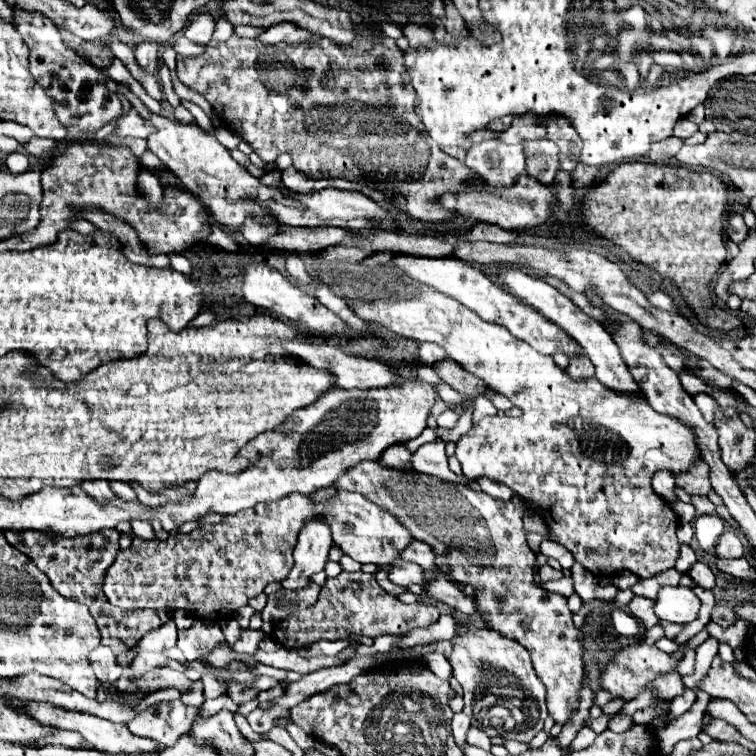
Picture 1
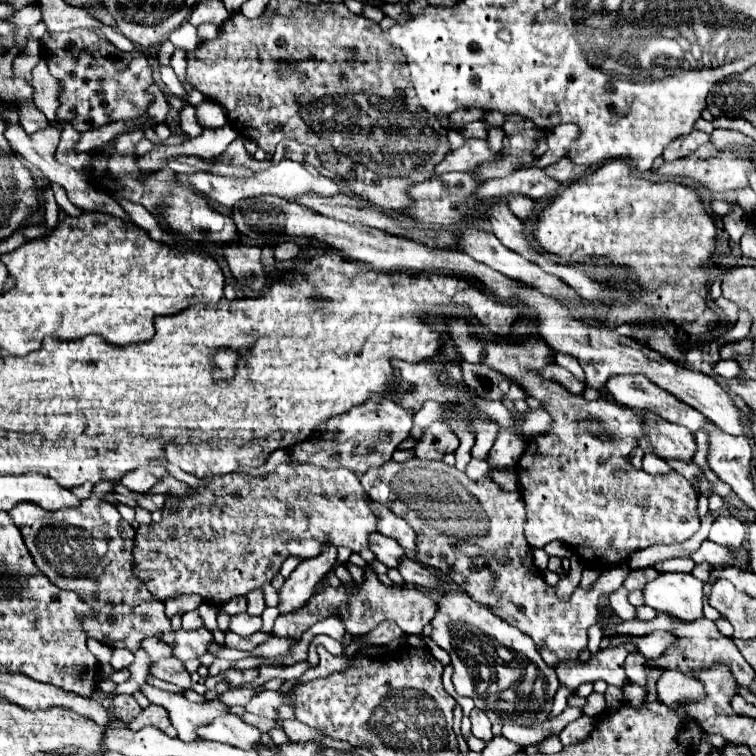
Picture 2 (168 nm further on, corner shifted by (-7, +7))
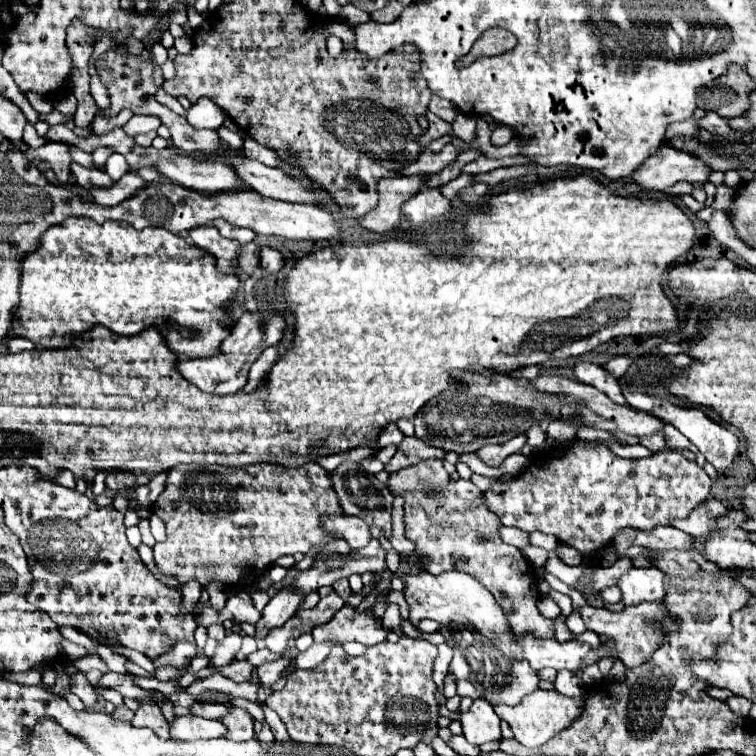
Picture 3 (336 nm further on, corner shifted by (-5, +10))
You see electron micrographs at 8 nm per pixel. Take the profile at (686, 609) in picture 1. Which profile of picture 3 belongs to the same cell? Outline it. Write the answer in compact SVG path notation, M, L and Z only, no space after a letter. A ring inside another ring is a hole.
M657 567L629 569L617 583L623 593L623 603L625 605L639 605L643 601L663 599L665 597L663 579L665 579L665 573Z

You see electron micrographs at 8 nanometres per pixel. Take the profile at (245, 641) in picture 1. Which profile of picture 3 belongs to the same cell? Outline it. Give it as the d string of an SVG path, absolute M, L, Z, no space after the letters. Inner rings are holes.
M245 591L231 595L227 599L227 605L221 611L221 615L225 619L233 619L237 623L251 623L251 625L255 625L255 621L261 617L261 613L253 607L253 603Z

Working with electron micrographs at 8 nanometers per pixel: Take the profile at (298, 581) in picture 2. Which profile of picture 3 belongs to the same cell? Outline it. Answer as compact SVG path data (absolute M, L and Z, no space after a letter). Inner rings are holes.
M295 587L275 591L271 601L261 611L261 619L255 625L255 629L257 629L255 637L265 637L269 629L285 625L287 619L293 617L301 609L303 601L305 601L305 595Z

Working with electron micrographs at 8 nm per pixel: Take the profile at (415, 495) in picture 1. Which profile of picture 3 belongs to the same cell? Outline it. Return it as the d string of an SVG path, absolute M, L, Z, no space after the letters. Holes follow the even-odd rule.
M425 459L417 465L399 469L389 475L387 489L393 497L403 497L403 519L405 519L405 537L415 543L415 551L421 555L423 569L437 575L443 573L443 569L457 569L465 571L471 577L475 577L479 583L483 583L497 599L497 603L503 607L505 617L517 637L537 637L537 639L555 639L555 619L547 619L539 613L537 601L539 601L539 587L535 581L535 571L525 565L525 557L517 547L511 547L503 543L499 537L501 523L497 521L497 515L483 505L483 491L477 489L473 481L457 479L453 481L451 475L443 469L443 463L437 459Z

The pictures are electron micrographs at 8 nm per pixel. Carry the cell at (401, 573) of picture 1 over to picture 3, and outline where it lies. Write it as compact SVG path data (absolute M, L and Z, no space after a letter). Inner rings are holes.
M331 517L323 521L323 527L339 539L345 539L351 549L363 549L371 541L371 527L359 517Z

